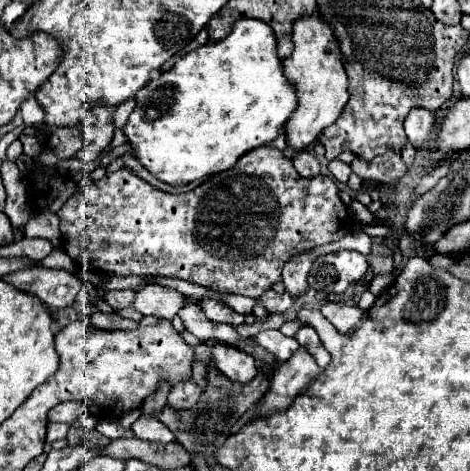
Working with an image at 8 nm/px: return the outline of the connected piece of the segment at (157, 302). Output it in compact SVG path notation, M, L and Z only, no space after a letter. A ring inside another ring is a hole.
M148 284L136 292L134 308L140 310L144 316L156 316L172 320L178 310L186 304L186 296L178 290L164 288L158 284Z

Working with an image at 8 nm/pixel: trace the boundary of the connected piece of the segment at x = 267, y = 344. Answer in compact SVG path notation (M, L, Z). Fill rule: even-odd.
M262 330L254 340L266 350L270 350L280 362L286 362L300 348L294 338L284 336L280 330Z

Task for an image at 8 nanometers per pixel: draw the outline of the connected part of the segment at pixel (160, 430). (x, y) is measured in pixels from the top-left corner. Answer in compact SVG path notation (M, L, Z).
M142 416L138 418L138 430L134 430L134 434L142 440L156 440L156 442L162 442L162 444L168 444L174 440L174 434L162 424L158 422L158 418L154 416Z

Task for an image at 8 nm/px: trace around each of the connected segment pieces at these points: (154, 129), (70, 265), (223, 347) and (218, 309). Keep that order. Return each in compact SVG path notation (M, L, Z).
M244 18L244 20L238 20L232 28L232 32L224 38L224 40L218 40L218 42L208 42L192 52L188 52L186 56L182 56L168 72L164 72L158 80L152 80L148 82L138 94L136 94L136 108L132 110L132 114L128 116L128 122L124 126L124 134L126 134L126 142L132 146L132 154L140 160L140 164L152 174L156 176L158 180L170 184L170 186L184 186L184 184L190 184L194 180L200 180L204 176L210 176L210 174L218 174L218 172L224 172L224 170L230 170L238 158L242 154L246 154L248 150L252 148L258 148L258 146L266 146L268 142L272 142L276 136L278 136L278 130L282 130L282 126L286 124L286 118L290 118L290 114L296 110L296 94L294 94L294 88L290 88L290 82L286 82L284 78L284 70L282 70L282 62L280 58L276 56L276 38L274 38L274 32L270 30L270 26L266 26L266 22L256 22L254 18Z
M53 250L50 255L40 261L41 265L46 268L64 269L69 272L79 270L78 265L62 250Z
M216 344L212 348L212 360L216 368L230 380L250 382L256 376L256 362L250 354L230 346L230 344Z
M202 298L200 308L206 314L206 318L212 320L212 322L220 322L220 324L224 322L224 324L230 324L230 326L240 326L244 322L242 314L226 308L224 304L220 304L220 302L212 300L212 298Z

